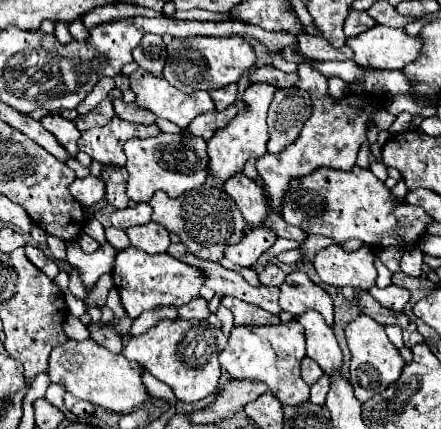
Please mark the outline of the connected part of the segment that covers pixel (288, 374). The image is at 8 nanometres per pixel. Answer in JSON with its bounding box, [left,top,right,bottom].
[219,319,309,405]

